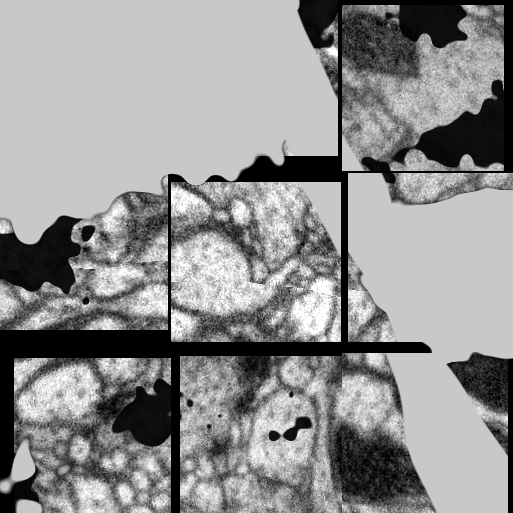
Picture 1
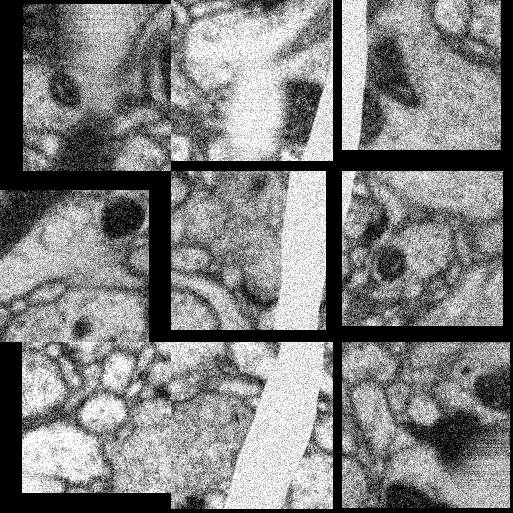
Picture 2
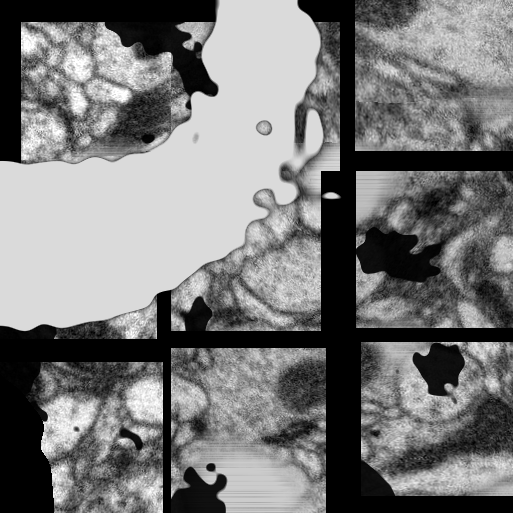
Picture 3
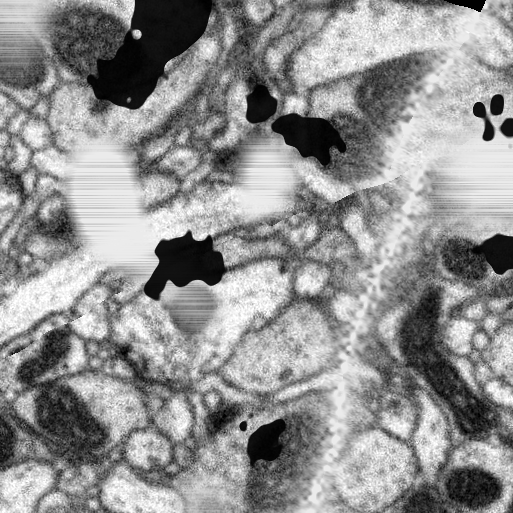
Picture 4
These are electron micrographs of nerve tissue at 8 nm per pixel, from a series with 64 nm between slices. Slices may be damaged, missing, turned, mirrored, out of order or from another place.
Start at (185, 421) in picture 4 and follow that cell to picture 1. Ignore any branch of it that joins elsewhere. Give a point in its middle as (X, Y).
(114, 278)

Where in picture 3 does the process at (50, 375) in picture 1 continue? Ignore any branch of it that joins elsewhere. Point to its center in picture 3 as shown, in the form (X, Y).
(153, 399)

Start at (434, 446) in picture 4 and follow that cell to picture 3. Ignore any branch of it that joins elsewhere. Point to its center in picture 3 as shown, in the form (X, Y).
(486, 346)

